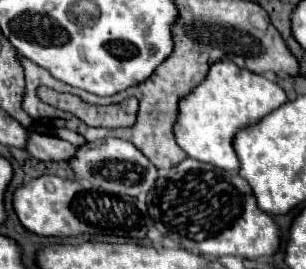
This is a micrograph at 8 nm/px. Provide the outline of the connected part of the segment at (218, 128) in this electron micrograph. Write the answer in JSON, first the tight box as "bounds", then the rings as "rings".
{"bounds":[175,60,287,172],"rings":[[[227,60],[217,62],[211,66],[207,78],[199,84],[199,88],[195,86],[195,90],[179,104],[179,118],[175,124],[177,144],[187,152],[189,158],[237,172],[239,158],[233,148],[235,134],[247,126],[255,126],[255,122],[285,102],[287,94],[265,76],[243,70]]]}

